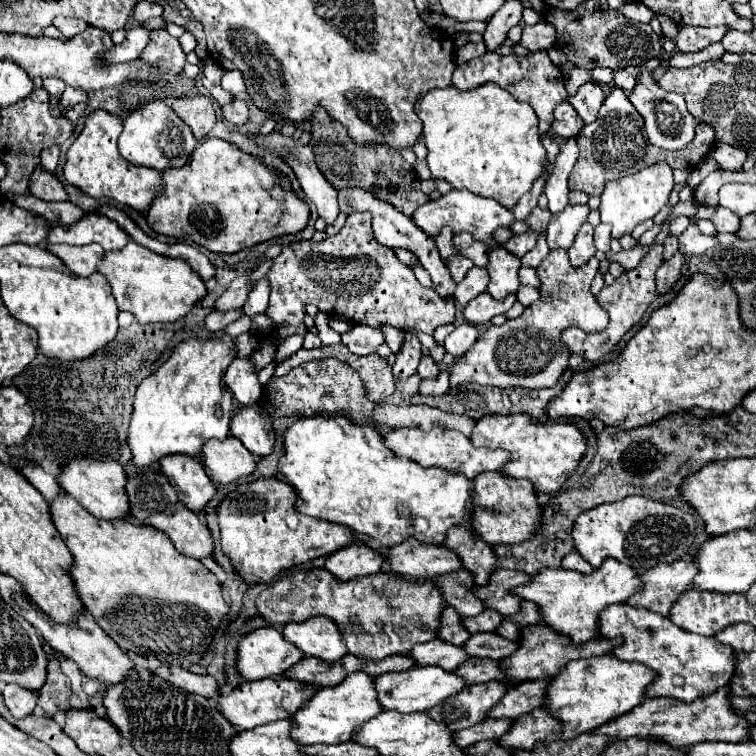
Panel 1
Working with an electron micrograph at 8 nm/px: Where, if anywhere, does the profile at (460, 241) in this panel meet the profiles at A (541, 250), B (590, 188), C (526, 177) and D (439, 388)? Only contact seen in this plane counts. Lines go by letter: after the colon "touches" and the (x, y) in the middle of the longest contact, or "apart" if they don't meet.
A: apart
B: apart
C: apart
D: apart

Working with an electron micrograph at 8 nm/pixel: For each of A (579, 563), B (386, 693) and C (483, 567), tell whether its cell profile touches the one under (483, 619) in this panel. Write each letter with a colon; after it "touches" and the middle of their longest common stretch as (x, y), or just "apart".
A: apart
B: apart
C: apart

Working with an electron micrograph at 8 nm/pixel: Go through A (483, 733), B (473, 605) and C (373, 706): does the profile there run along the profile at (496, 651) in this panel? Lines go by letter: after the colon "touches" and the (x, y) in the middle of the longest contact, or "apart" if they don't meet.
A: apart
B: apart
C: apart

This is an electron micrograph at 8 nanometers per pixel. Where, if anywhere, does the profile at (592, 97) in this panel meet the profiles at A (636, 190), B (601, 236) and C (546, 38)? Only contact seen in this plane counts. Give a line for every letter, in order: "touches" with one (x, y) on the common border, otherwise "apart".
A: apart
B: apart
C: apart

